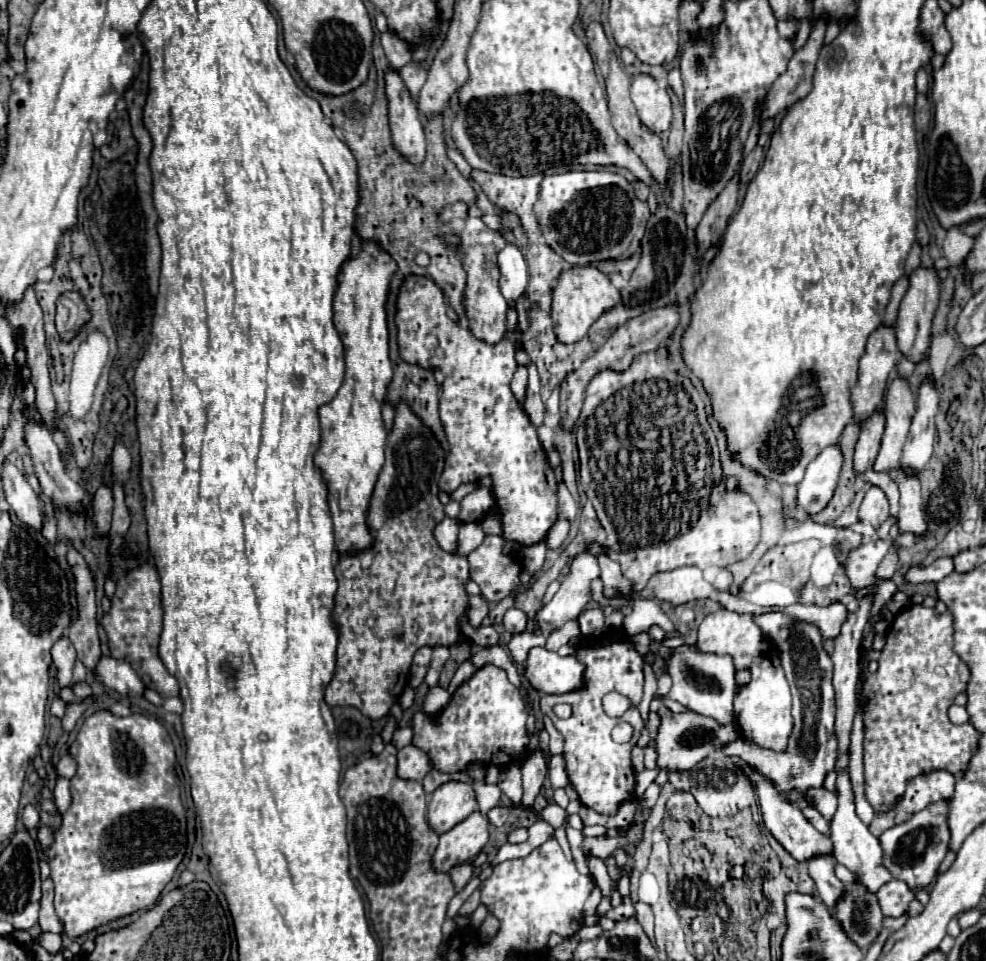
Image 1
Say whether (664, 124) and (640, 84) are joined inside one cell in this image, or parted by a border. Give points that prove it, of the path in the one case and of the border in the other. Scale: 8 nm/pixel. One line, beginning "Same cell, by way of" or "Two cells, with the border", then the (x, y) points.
Same cell, by way of (652, 96)

